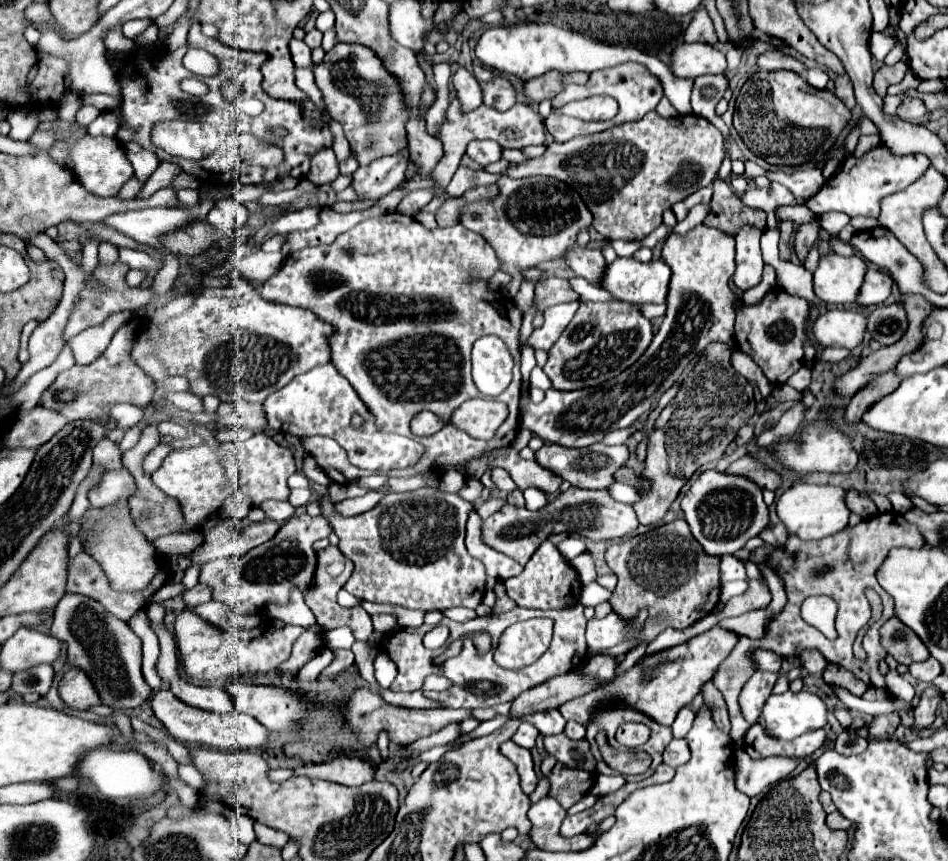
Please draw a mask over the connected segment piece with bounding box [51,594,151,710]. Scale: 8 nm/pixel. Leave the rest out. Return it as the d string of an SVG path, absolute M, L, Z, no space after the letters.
M65 594L53 614L53 624L51 624L51 636L57 636L69 646L69 662L77 668L83 668L87 676L93 680L103 704L115 708L115 710L129 710L141 706L149 696L151 688L143 680L141 674L141 638L129 628L127 622L111 616L99 602L83 596L83 594Z

